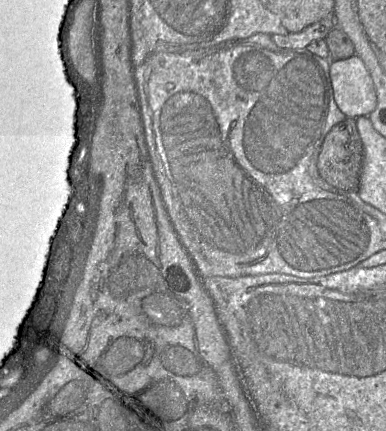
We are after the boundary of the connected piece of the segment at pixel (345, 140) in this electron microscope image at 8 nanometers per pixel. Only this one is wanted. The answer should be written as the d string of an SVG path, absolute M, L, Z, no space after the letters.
M345 118L325 136L317 157L322 179L338 192L358 190L363 165L363 144L356 120Z

